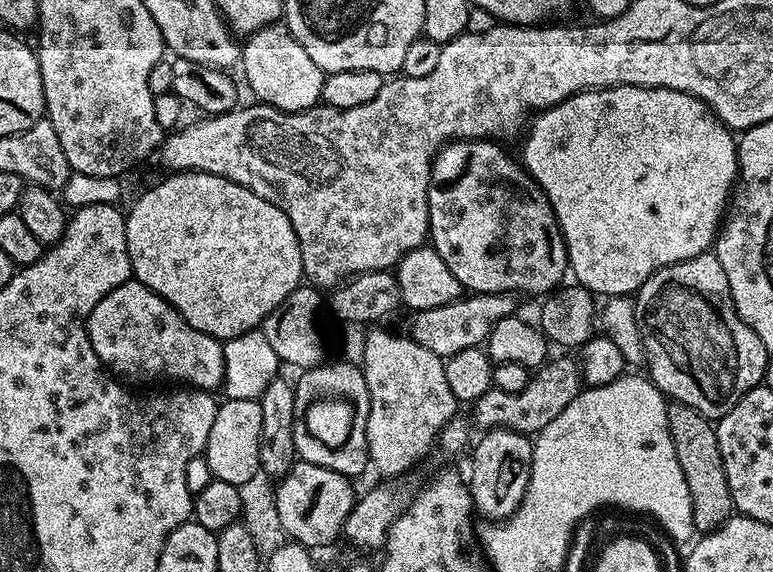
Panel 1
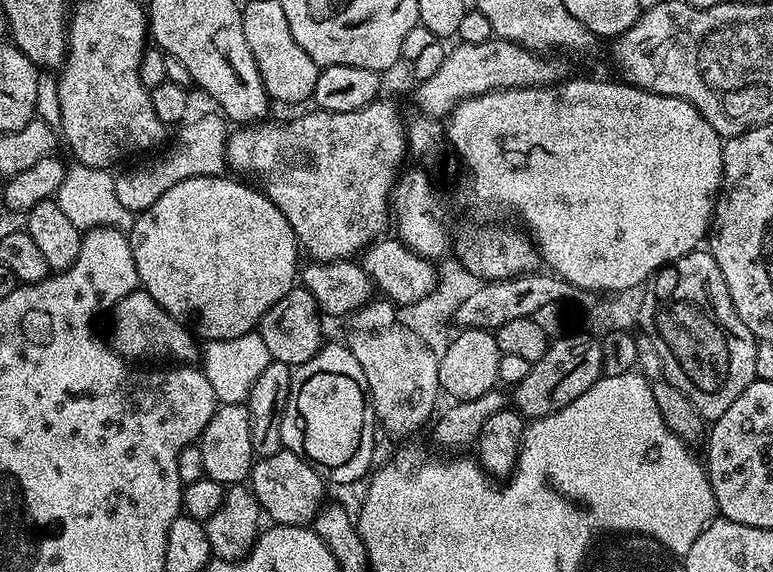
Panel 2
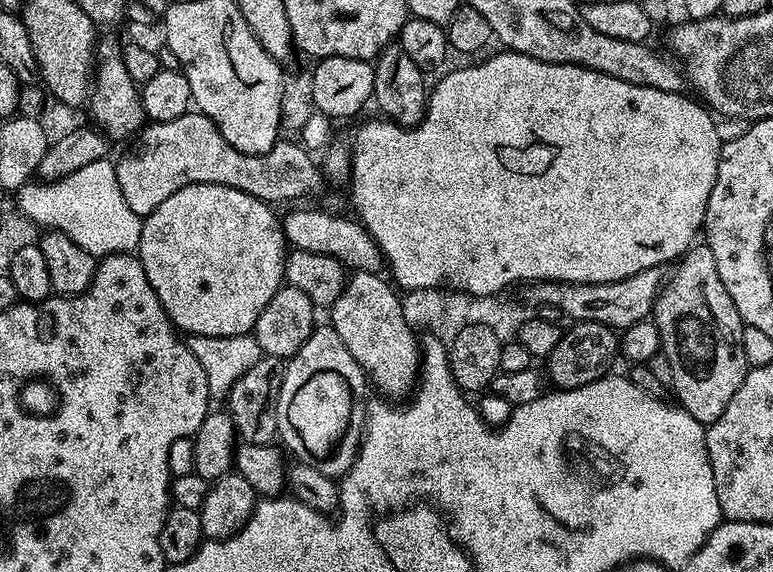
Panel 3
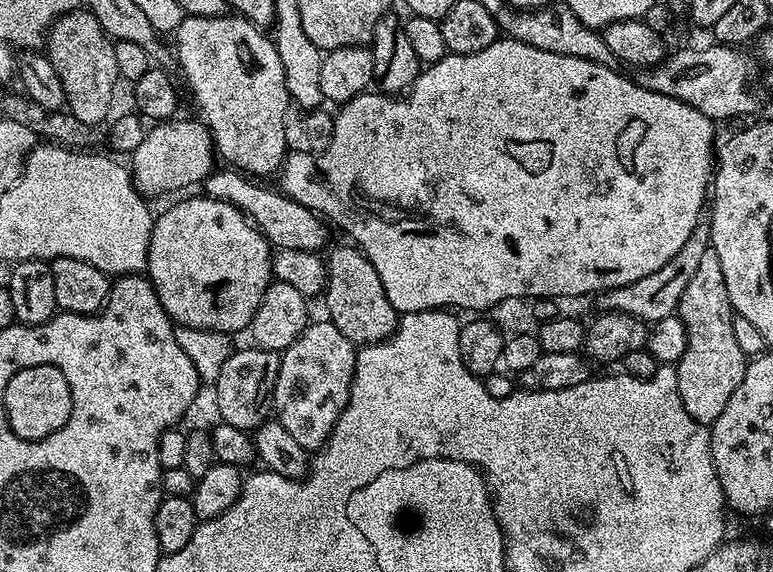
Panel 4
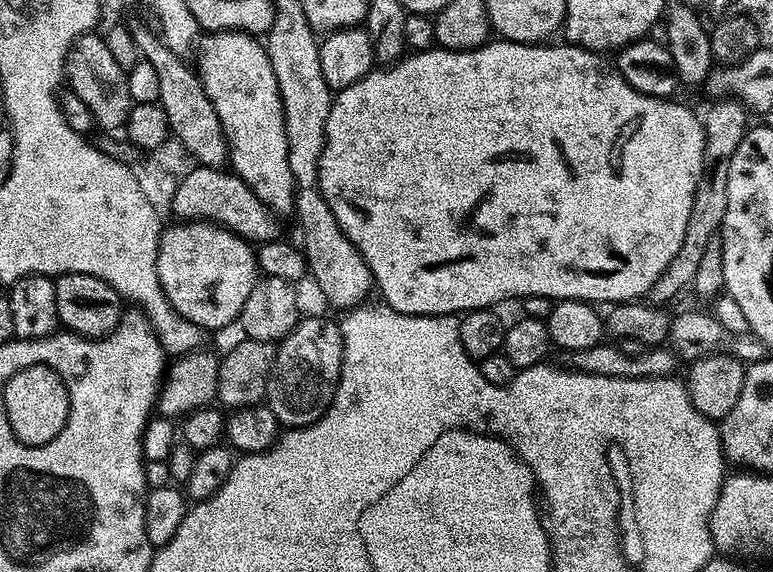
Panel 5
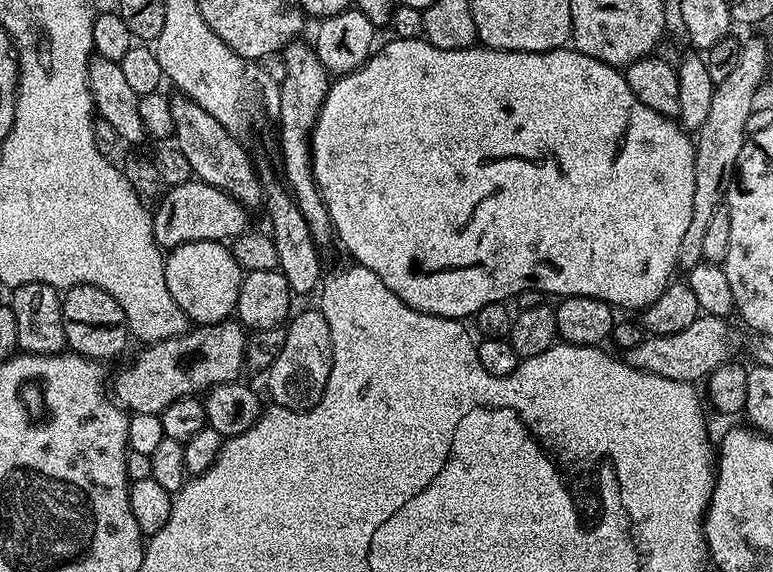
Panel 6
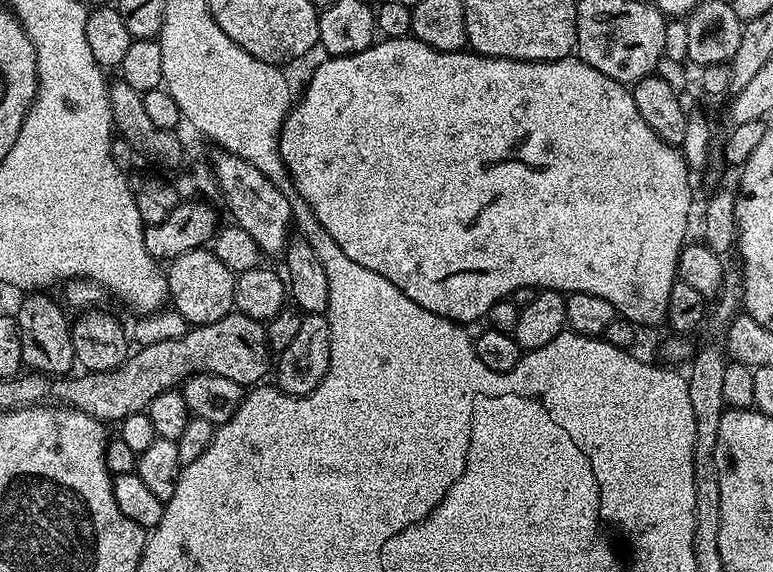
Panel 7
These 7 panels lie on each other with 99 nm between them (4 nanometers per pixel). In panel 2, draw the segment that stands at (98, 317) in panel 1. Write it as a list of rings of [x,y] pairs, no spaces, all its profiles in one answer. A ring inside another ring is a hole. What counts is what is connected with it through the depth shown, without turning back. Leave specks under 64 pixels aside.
[[[137,290],[126,294],[111,309],[112,340],[110,347],[119,356],[133,358],[132,356],[169,356],[169,361],[179,362],[184,366],[192,366],[201,359],[202,348],[197,337],[193,335],[183,320],[175,320],[164,307],[148,292]]]

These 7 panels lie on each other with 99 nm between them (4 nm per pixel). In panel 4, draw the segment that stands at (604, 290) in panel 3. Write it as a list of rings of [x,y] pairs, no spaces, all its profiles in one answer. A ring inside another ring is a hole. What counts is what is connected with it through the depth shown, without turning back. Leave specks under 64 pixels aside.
[[[701,222],[692,231],[690,238],[686,238],[682,250],[678,250],[678,254],[674,254],[674,258],[670,258],[666,266],[658,266],[654,274],[646,274],[646,278],[638,278],[638,282],[630,282],[626,286],[618,286],[608,292],[599,293],[598,300],[601,304],[599,307],[610,312],[630,314],[649,326],[667,316],[677,315],[682,293],[685,292],[690,278],[694,278],[694,273],[698,271],[700,259],[706,255],[708,247],[710,247],[708,226],[707,223]]]

